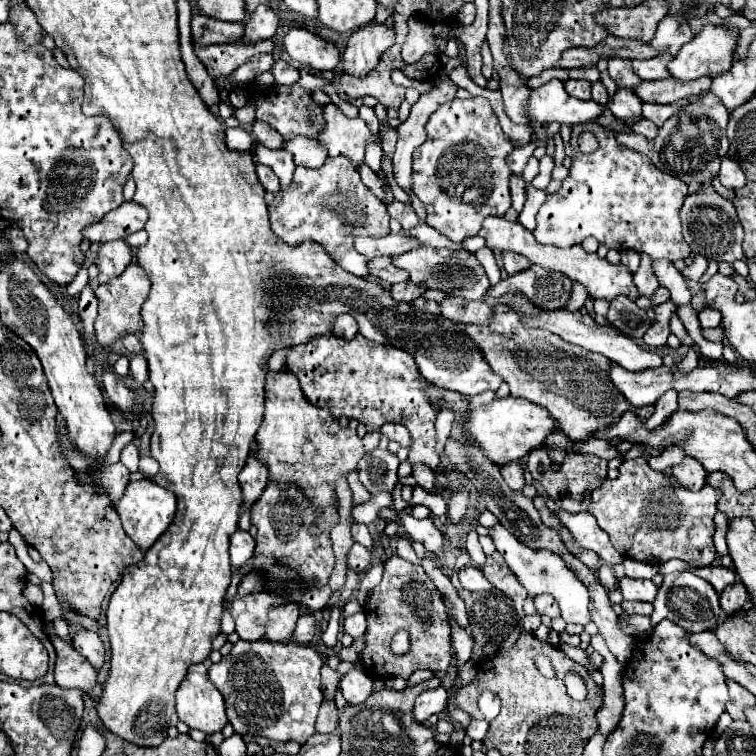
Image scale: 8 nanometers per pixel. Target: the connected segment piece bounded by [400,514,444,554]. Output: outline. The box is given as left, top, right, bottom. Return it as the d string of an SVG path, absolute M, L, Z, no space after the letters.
M402 514L400 518L402 528L406 532L406 536L410 536L410 540L422 542L426 550L438 554L444 546L444 534L434 526L432 518L424 518L424 520L416 520L410 514Z

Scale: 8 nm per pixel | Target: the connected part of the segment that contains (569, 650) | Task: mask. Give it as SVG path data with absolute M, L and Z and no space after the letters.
M562 644L561 650L572 660L584 666L590 673L597 670L597 668L588 663L586 652L579 646L572 647L568 644Z

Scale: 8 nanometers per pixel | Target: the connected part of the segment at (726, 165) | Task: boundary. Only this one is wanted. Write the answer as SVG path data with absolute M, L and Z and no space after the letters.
M724 158L718 178L720 178L722 186L728 188L728 190L738 190L738 188L742 188L746 184L746 176L742 174L738 162L734 162L730 158Z

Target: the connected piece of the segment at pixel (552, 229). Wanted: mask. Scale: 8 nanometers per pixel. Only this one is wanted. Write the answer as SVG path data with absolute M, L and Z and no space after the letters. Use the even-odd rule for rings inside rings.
M578 124L572 128L572 138L570 144L574 148L572 156L572 166L568 178L562 182L560 190L554 194L548 194L546 202L536 214L536 228L534 228L534 238L540 244L552 244L558 248L568 248L574 244L580 244L584 238L594 236L600 244L606 244L608 248L614 250L636 250L644 252L652 258L664 258L664 260L684 260L690 256L690 246L682 238L682 226L680 226L680 208L682 202L688 194L688 186L680 182L678 178L672 178L668 174L662 174L650 158L644 154L638 154L622 144L616 142L616 132L610 128L604 128L600 124ZM590 130L598 142L600 148L594 154L582 154L578 150L578 134Z

